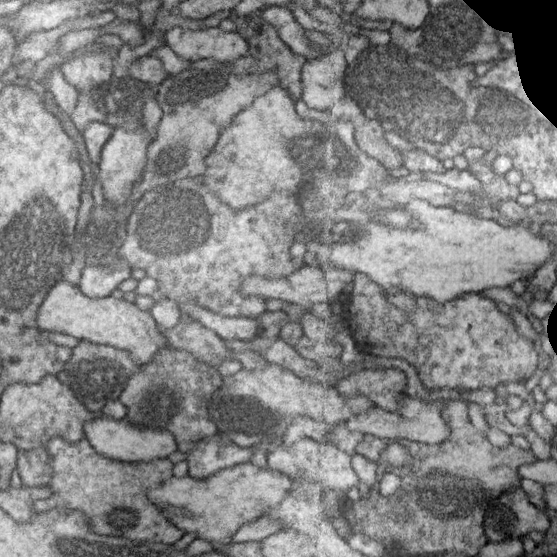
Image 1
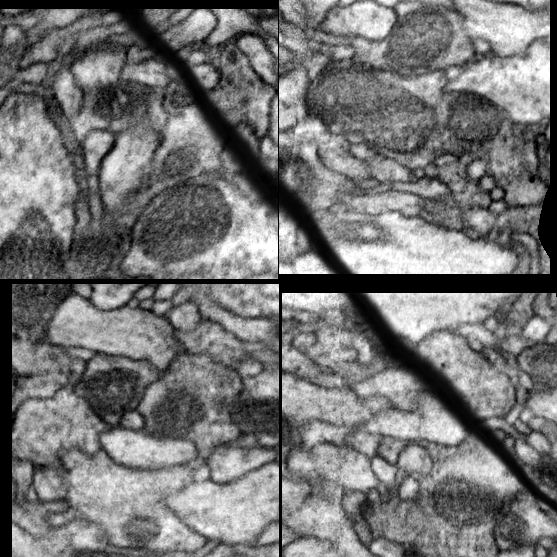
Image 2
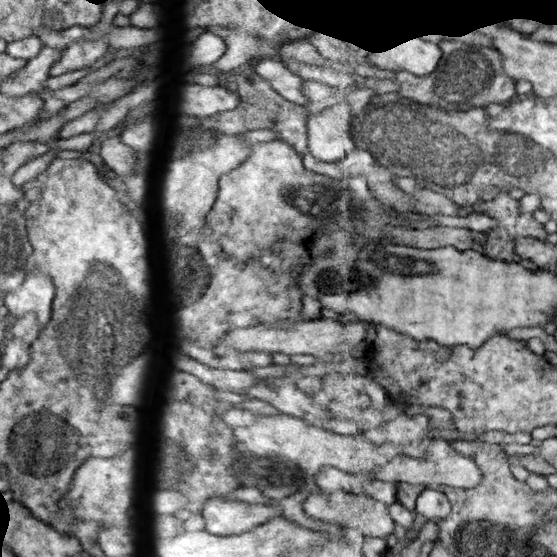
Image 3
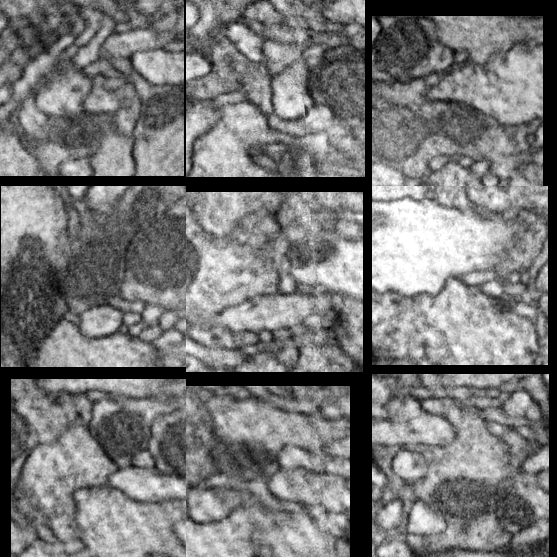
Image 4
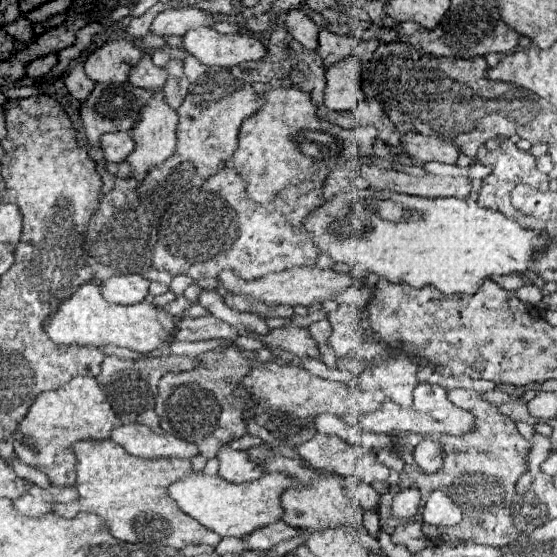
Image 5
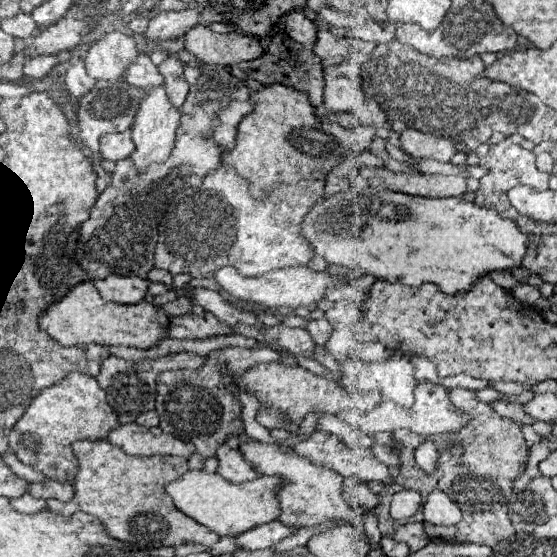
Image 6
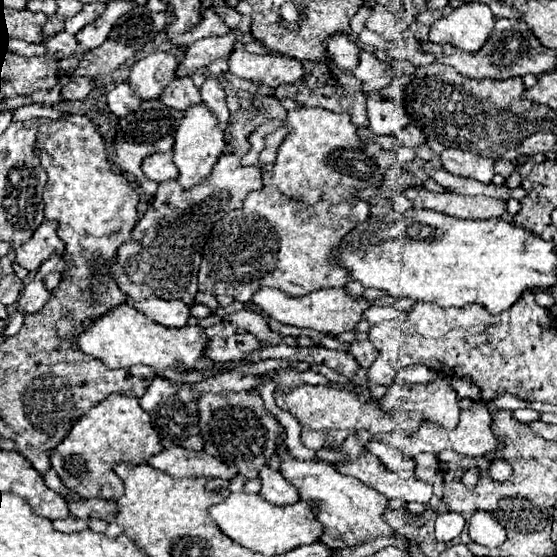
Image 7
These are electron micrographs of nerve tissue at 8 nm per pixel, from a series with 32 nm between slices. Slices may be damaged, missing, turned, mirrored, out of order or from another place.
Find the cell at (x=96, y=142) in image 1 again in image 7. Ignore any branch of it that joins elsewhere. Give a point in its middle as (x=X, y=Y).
(x=159, y=167)

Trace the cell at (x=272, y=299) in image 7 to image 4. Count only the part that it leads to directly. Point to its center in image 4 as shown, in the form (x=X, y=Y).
(x=260, y=313)

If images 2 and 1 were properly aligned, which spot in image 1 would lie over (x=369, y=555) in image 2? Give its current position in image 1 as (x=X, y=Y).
(x=348, y=550)

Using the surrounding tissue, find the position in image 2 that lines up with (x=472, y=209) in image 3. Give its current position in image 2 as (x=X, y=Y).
(x=422, y=174)

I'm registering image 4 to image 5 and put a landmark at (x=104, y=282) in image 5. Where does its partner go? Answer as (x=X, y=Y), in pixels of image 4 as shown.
(x=77, y=316)

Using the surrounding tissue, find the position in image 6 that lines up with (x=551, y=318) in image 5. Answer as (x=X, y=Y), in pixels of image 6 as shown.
(x=551, y=318)

